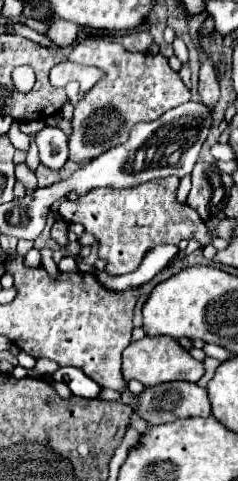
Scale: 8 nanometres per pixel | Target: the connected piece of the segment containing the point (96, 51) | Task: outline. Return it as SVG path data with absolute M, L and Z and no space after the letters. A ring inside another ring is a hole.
M92 36L72 46L70 54L72 62L98 66L106 72L106 76L96 82L84 98L74 108L72 128L74 134L70 138L70 158L72 162L88 162L104 154L106 150L126 142L128 132L138 122L150 122L160 118L174 106L190 100L190 92L180 80L180 76L168 66L168 58L162 54L146 56L146 54L132 54L126 52L118 42L112 38Z

